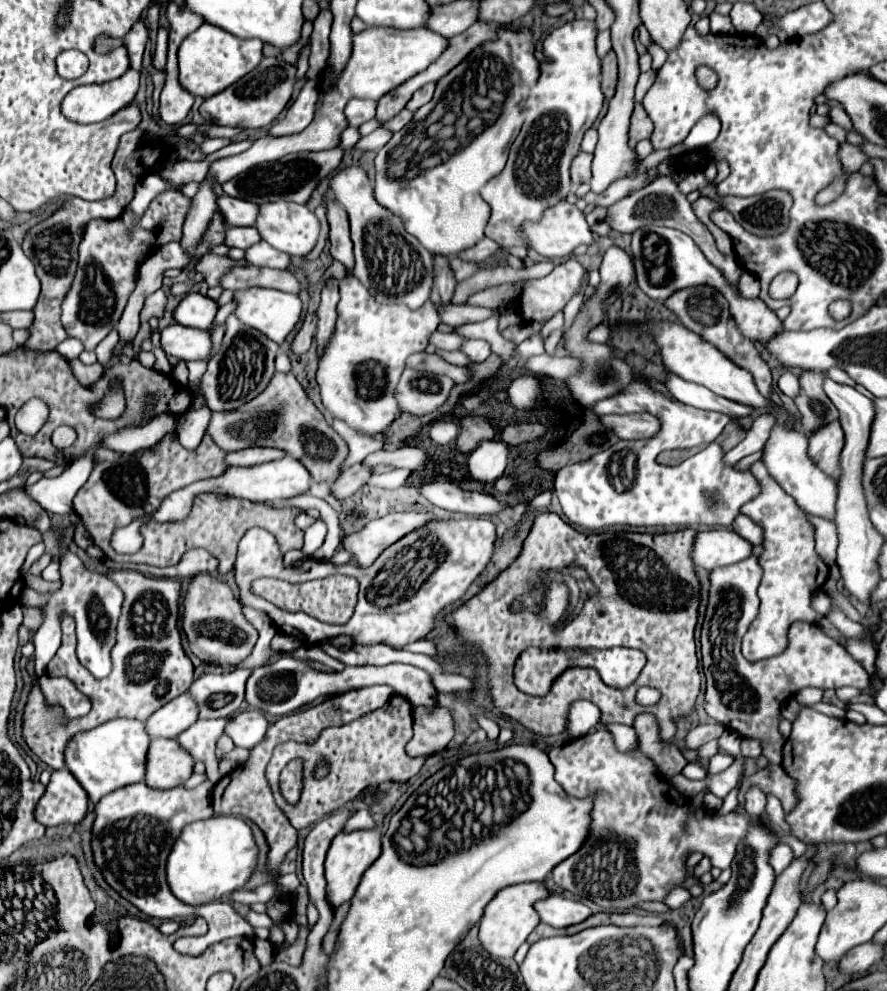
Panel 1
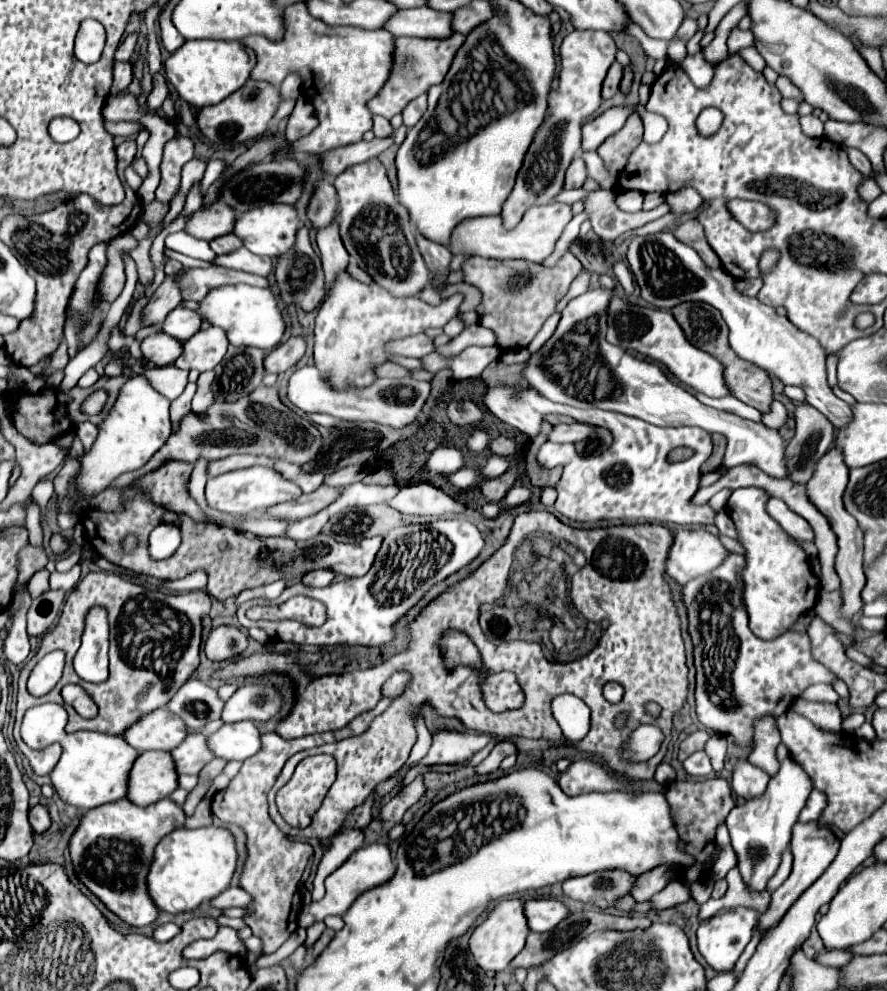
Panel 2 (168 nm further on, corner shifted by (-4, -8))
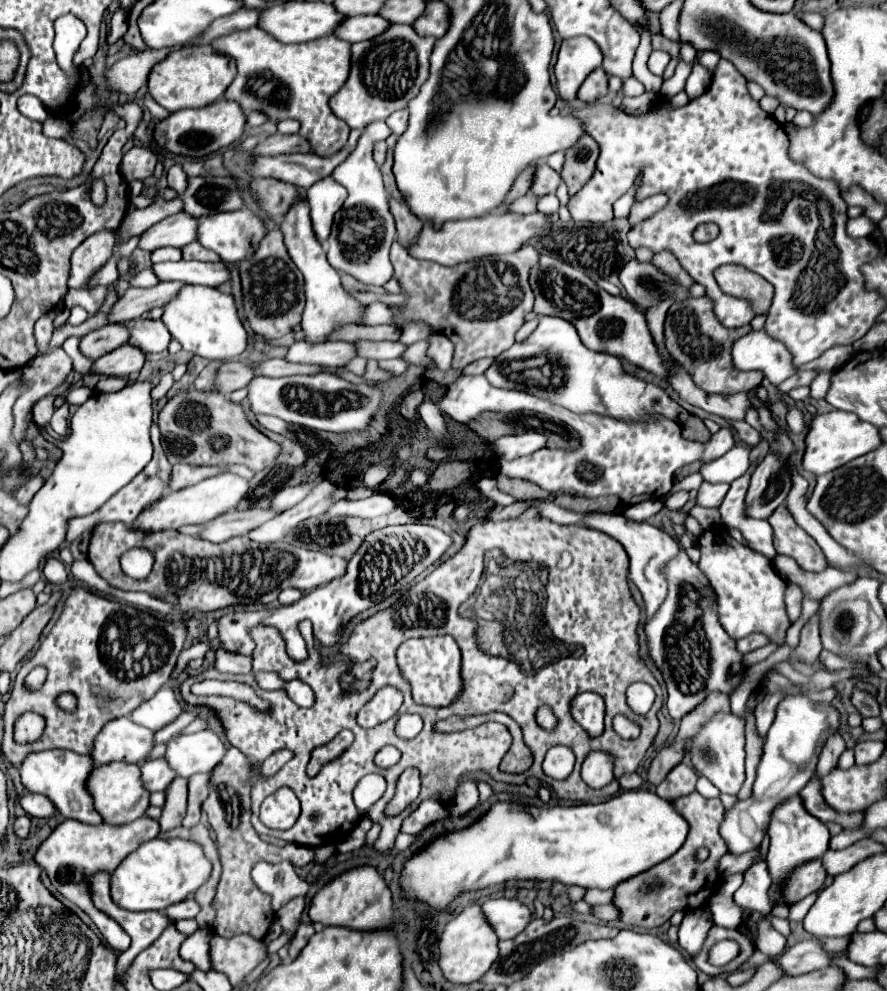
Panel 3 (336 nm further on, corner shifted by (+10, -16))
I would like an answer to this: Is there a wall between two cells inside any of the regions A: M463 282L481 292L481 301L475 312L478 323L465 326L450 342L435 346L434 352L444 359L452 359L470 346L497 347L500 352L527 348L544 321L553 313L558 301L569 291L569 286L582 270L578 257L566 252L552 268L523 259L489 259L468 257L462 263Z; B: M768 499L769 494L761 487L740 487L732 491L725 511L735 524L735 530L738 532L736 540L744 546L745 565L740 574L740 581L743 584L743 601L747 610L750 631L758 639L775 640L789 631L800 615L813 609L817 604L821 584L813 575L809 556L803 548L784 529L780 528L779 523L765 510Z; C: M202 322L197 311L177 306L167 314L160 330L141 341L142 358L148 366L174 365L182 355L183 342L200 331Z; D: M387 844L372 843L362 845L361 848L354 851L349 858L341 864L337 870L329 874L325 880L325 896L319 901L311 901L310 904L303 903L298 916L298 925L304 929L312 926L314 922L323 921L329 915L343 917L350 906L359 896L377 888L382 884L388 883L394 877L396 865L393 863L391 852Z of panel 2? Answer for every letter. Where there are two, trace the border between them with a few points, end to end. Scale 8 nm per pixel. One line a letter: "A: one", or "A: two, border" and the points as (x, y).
A: two, border (478, 323), (487, 327), (494, 334), (495, 346)
B: one
C: two, border (160, 331), (175, 337), (182, 343)
D: one

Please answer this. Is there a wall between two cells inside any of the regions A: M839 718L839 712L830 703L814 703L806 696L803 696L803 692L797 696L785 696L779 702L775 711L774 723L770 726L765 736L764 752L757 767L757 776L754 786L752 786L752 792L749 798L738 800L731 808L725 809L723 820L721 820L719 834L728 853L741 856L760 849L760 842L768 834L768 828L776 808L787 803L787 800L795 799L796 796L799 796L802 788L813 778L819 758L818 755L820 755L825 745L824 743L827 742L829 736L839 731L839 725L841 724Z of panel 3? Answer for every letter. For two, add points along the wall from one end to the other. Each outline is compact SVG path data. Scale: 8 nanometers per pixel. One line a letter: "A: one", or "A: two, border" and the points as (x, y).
A: one

